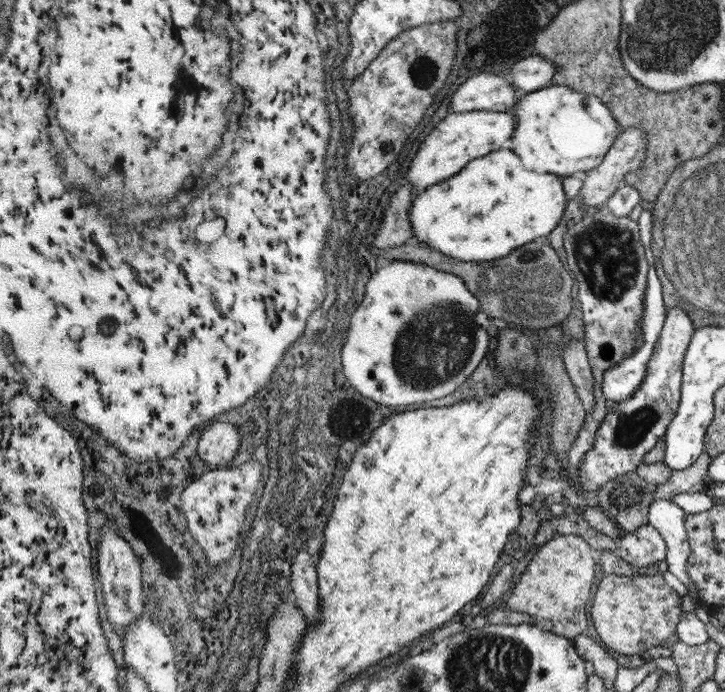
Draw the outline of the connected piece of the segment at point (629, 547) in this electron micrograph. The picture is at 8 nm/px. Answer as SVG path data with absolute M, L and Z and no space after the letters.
M641 526L617 540L617 556L635 568L655 568L665 560L667 546L653 526Z

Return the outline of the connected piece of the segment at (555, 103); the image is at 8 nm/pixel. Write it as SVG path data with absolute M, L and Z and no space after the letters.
M563 82L523 96L513 116L517 118L517 126L509 148L527 170L539 170L541 174L585 176L603 162L623 132L611 110L595 94L583 94Z

